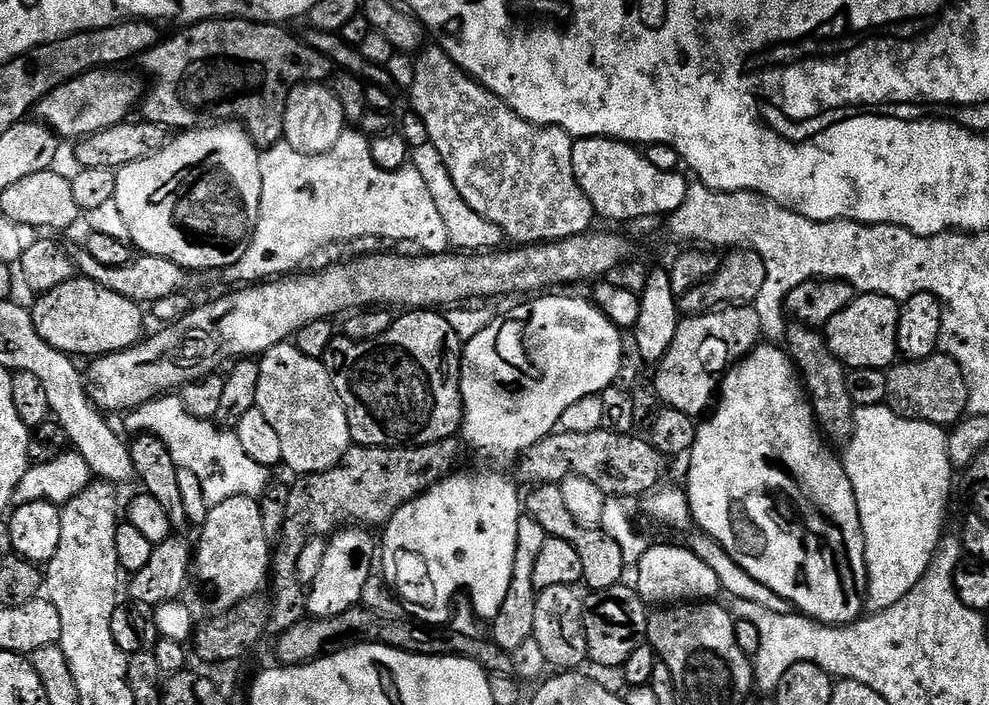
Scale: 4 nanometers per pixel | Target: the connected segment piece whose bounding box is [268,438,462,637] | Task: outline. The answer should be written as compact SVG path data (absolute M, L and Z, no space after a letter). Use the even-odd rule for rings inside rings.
M453 438L450 440L439 440L433 444L422 444L419 446L405 446L403 448L361 448L359 446L352 446L349 448L348 452L343 458L343 461L336 464L332 469L328 469L325 472L314 473L312 475L301 475L296 481L297 484L293 483L289 490L289 509L286 510L286 520L284 529L281 532L279 540L275 541L274 551L270 556L270 588L272 584L272 604L270 603L270 611L268 614L268 632L271 633L273 637L280 636L286 630L290 630L290 626L297 624L299 620L305 619L306 613L308 611L308 597L306 595L305 589L300 583L298 574L296 573L296 567L298 566L298 554L302 554L302 550L306 546L306 542L317 538L328 538L331 537L332 533L337 531L341 526L348 526L355 522L360 526L373 526L372 524L377 524L377 526L383 526L387 524L388 520L398 509L402 506L406 506L406 502L413 500L415 496L420 496L426 491L430 486L437 484L439 480L445 480L446 477L451 476L454 469L457 467L456 464L460 460L460 448L462 449L462 444L459 439Z

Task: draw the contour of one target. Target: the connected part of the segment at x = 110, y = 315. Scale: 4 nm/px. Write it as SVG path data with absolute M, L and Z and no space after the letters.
M73 278L62 282L62 286L54 286L49 292L39 293L33 300L36 301L30 304L30 311L34 330L38 330L38 334L51 348L64 352L67 356L73 358L105 356L111 352L120 352L124 348L134 348L141 340L145 339L145 309L130 298L122 298L122 294L114 294L114 290L106 290L106 286L93 280Z

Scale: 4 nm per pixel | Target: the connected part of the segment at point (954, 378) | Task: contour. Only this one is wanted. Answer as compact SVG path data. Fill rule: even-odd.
M935 354L923 360L909 359L887 369L887 407L907 420L941 426L957 424L968 410L968 383L954 358Z

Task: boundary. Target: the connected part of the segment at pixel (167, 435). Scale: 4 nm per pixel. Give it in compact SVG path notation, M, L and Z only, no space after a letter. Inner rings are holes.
M165 394L141 408L133 408L123 417L124 428L131 434L157 436L166 442L170 458L177 468L185 468L198 477L202 492L236 492L236 444L240 443L235 431L220 429L213 421L199 420L180 401L179 395Z

